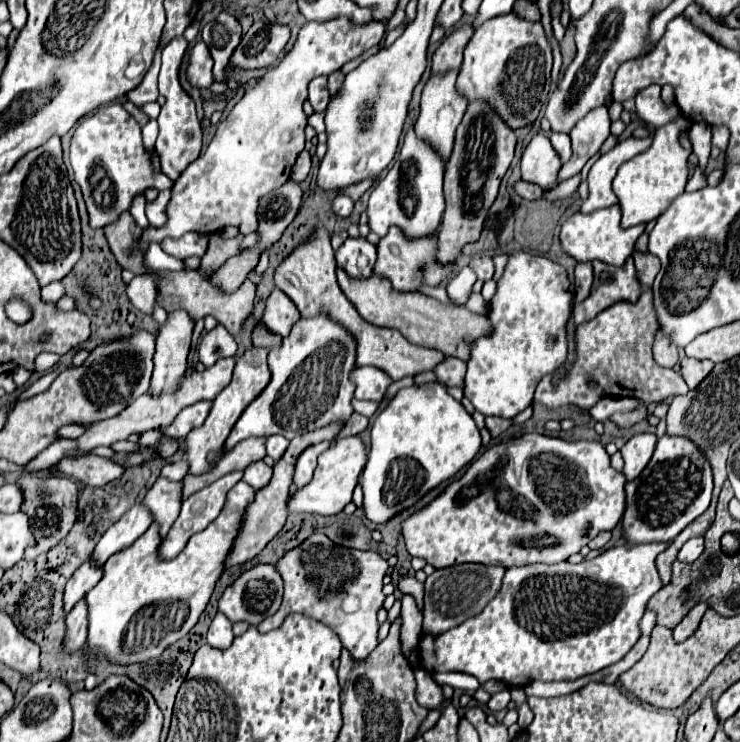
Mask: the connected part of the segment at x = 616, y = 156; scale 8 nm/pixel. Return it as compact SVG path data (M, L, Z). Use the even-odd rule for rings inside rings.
M633 136L619 142L613 150L609 150L607 154L603 154L589 170L589 198L581 204L581 212L589 214L593 210L599 208L607 208L613 206L617 202L615 192L611 190L611 182L617 174L617 168L627 162L629 158L641 154L643 150L647 150L651 146L649 138L643 140L635 140Z

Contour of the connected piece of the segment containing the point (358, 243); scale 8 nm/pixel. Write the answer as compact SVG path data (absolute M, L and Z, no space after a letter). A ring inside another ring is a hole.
M347 238L343 246L335 252L337 266L347 272L349 278L369 278L375 266L375 246L369 244L365 238Z

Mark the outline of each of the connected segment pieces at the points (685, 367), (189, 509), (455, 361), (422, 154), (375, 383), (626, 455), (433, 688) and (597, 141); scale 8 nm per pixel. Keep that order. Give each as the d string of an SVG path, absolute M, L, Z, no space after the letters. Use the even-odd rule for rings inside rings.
M693 358L681 360L681 374L689 388L695 388L711 370L713 370L713 362L709 360L693 360Z
M231 472L219 478L217 482L205 486L203 490L195 492L193 496L185 498L179 518L173 522L167 538L163 538L163 542L159 544L159 558L173 560L185 548L185 544L195 532L207 528L207 524L213 522L223 510L225 494L239 480L241 472Z
M445 356L445 360L441 364L435 366L435 376L437 380L445 382L447 386L463 386L463 376L465 376L465 362L461 362L459 358L449 358Z
M411 128L405 134L403 148L399 152L399 160L391 166L387 176L383 180L379 180L377 188L371 190L369 206L367 206L369 226L379 236L385 236L391 224L397 224L409 236L425 236L425 234L431 234L439 226L443 210L445 210L445 200L443 200L443 162L435 154L435 150L431 150L425 142L415 138L415 132ZM410 159L414 160L418 167L416 176L413 176L415 172L407 164Z
M375 366L353 368L351 380L355 384L357 400L375 400L375 402L383 400L387 386L393 382L383 370L375 368Z
M639 432L625 442L625 446L621 448L621 454L625 460L623 476L627 480L637 478L641 474L641 470L649 464L655 444L657 444L657 436L649 434L649 432Z
M415 666L415 676L417 676L417 702L425 708L439 708L443 702L443 692L441 688L435 684L433 676L423 668L423 666Z
M605 106L591 110L583 120L579 120L573 126L573 130L569 132L571 144L573 144L573 156L569 162L563 164L559 172L559 180L571 178L581 172L585 162L599 152L601 144L609 136L609 126L611 126L611 120Z

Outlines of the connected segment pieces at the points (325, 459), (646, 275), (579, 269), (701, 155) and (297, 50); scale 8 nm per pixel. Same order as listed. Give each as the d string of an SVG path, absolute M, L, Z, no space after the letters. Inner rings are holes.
M357 436L337 438L335 444L319 456L318 466L313 472L313 478L303 488L297 488L295 494L289 496L289 502L287 502L289 512L291 514L307 512L307 514L321 516L339 514L351 502L357 478L359 478L365 462L367 462L367 452L365 452L363 442Z
M635 250L633 252L633 258L635 258L635 266L637 266L637 278L643 286L651 286L653 284L653 278L657 276L659 272L659 258L649 254L649 252L639 252Z
M579 262L575 266L575 300L583 302L589 296L593 284L593 264L591 262Z
M695 122L691 126L691 136L689 140L693 142L693 152L699 158L699 166L704 172L707 168L707 160L709 160L709 152L711 152L711 126L705 122Z
M335 18L329 22L307 22L299 38L293 46L293 50L275 66L271 68L261 82L245 92L245 96L235 104L231 114L219 124L211 144L207 146L207 152L201 154L197 160L193 160L185 172L175 180L171 188L171 200L165 208L167 222L163 226L147 226L143 230L143 236L139 238L137 246L139 250L147 250L151 242L161 244L165 238L181 238L187 232L217 232L229 224L239 226L241 234L251 234L257 230L257 206L259 200L277 190L277 186L285 184L289 180L291 168L295 164L295 158L305 146L305 126L307 126L307 116L303 112L303 100L307 98L307 84L315 76L329 76L335 70L339 70L345 62L361 56L375 44L383 40L385 34L385 24L383 22L371 22L365 26L353 26L345 18Z

